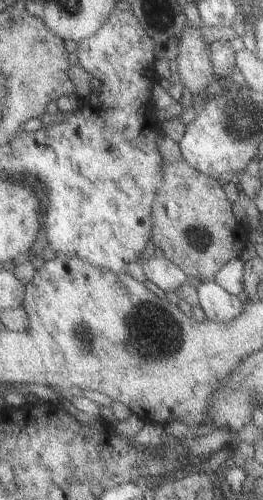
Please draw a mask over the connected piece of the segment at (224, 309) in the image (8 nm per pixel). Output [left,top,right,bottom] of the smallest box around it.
[194,280,242,322]

